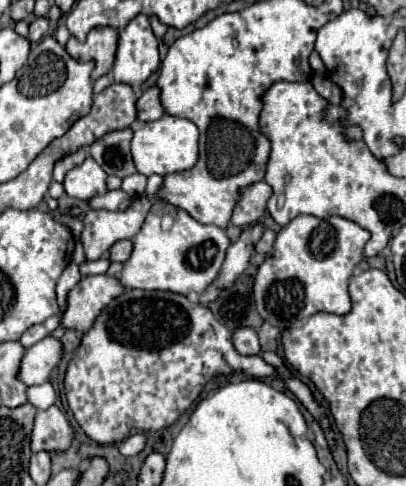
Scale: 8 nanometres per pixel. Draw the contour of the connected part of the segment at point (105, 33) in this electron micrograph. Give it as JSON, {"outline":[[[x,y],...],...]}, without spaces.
{"outline":[[[95,27],[89,31],[87,41],[79,43],[75,37],[71,37],[65,45],[67,53],[77,59],[77,61],[95,61],[95,69],[91,73],[91,79],[99,79],[105,75],[115,61],[115,51],[117,51],[117,29],[113,27]]]}

